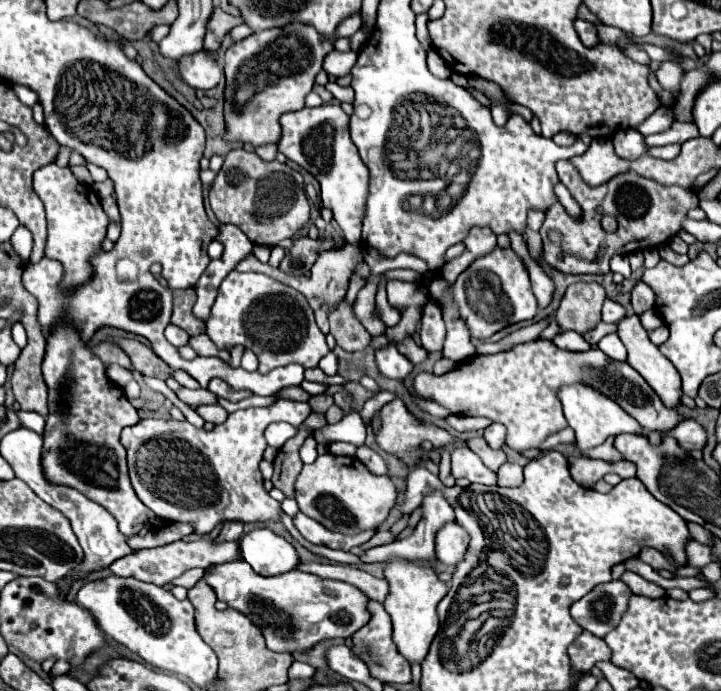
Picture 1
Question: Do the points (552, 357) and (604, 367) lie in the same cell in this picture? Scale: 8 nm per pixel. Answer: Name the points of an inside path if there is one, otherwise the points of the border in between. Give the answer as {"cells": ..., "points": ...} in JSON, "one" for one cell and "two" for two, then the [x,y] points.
{"cells":"one","points":[[576,373]]}

